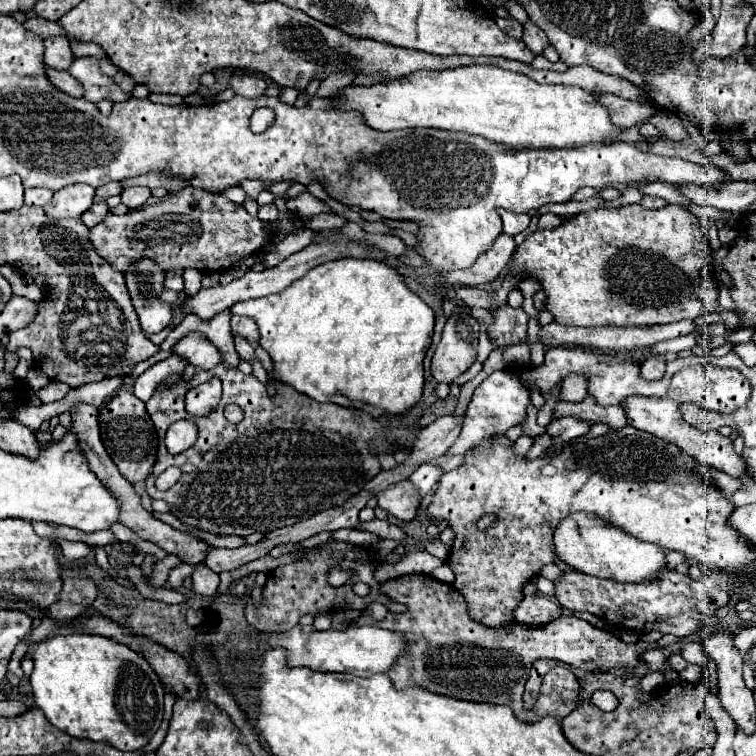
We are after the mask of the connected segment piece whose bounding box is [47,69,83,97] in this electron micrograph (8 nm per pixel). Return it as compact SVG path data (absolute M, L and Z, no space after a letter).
M47 69L47 75L51 79L51 83L61 89L63 93L71 95L71 97L83 97L83 85L79 85L79 81L75 81L67 71L57 71L57 69Z

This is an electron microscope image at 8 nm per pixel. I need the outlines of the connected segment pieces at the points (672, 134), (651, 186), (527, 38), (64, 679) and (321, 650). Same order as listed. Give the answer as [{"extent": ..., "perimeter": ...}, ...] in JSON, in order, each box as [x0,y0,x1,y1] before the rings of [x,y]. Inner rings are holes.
[{"extent":[651,113,689,141],"perimeter":[[[657,113],[657,115],[651,117],[651,123],[663,133],[663,137],[667,137],[667,139],[671,139],[671,141],[683,141],[683,139],[689,137],[689,133],[687,133],[687,129],[683,127],[681,119],[675,117],[673,113],[669,113],[669,115]]]},{"extent":[639,181,691,205],"perimeter":[[[655,181],[655,183],[647,183],[647,185],[641,185],[639,187],[643,195],[657,195],[661,199],[665,199],[667,203],[675,203],[675,205],[691,205],[689,199],[685,199],[681,193],[677,193],[677,189],[669,183],[661,183],[661,181]]]},{"extent":[523,21,547,53],"perimeter":[[[527,21],[525,23],[525,27],[523,27],[523,41],[525,41],[525,45],[533,51],[533,53],[541,53],[545,47],[547,47],[547,37],[545,37],[545,33],[543,33],[543,29],[539,29],[537,25],[533,25],[531,21]]]},{"extent":[31,635,163,751],"perimeter":[[[57,635],[43,641],[33,651],[35,669],[31,673],[31,687],[35,705],[45,713],[47,721],[77,739],[103,741],[121,751],[139,751],[157,733],[163,721],[163,685],[151,665],[125,645],[101,635]]]},{"extent":[269,625,405,677],"perimeter":[[[297,625],[285,633],[269,633],[269,647],[281,647],[287,651],[287,665],[291,667],[309,667],[321,673],[351,673],[357,677],[371,677],[375,673],[383,673],[391,667],[391,663],[403,653],[405,639],[401,633],[391,633],[387,629],[379,629],[375,625],[365,627],[347,627],[345,631],[327,629],[317,631],[311,625]]]}]

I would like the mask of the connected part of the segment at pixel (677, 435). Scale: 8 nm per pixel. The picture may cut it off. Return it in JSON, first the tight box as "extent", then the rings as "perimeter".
{"extent":[621,395,747,477],"perimeter":[[[667,395],[667,397],[629,397],[627,401],[621,401],[623,407],[625,407],[625,413],[627,413],[627,421],[631,427],[635,429],[643,429],[655,437],[663,437],[663,441],[673,441],[673,445],[679,445],[679,449],[683,449],[683,453],[687,453],[689,457],[695,457],[697,461],[709,465],[709,467],[715,467],[723,473],[729,473],[733,477],[743,477],[747,475],[745,471],[745,463],[743,459],[735,453],[733,449],[733,443],[729,437],[721,437],[719,433],[715,431],[709,431],[709,433],[703,433],[691,425],[687,425],[677,409],[677,403],[675,397]]]}

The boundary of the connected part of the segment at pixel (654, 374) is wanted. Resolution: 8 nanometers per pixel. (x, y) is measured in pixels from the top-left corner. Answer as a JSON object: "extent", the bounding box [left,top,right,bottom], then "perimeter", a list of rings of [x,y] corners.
{"extent":[641,357,665,381],"perimeter":[[[649,357],[647,361],[643,361],[641,365],[641,375],[647,379],[647,381],[653,381],[653,379],[661,379],[665,373],[665,361],[661,357]]]}

